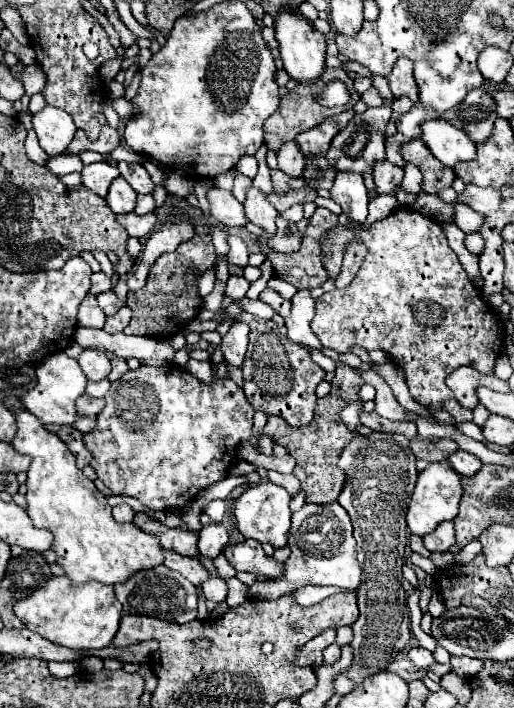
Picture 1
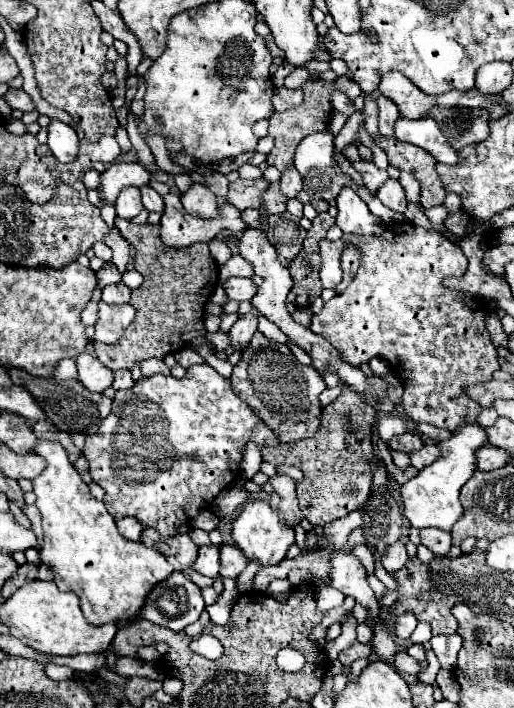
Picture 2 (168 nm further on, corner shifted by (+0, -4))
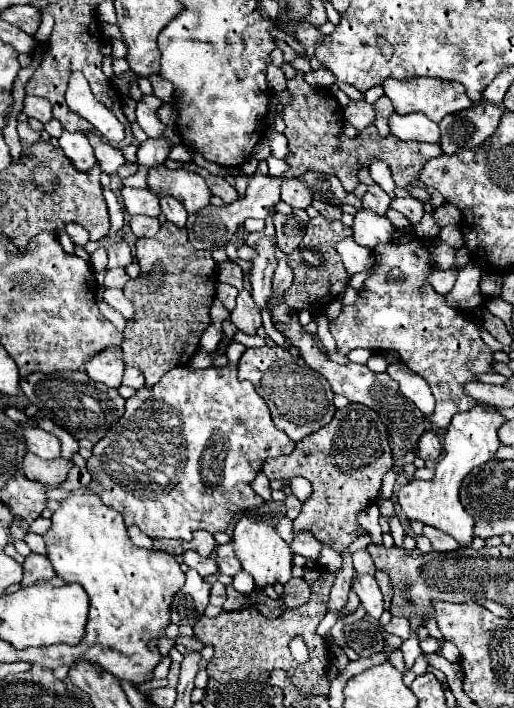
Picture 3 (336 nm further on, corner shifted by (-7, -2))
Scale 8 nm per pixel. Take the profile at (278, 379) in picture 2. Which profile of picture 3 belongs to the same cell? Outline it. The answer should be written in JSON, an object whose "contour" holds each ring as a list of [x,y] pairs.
{"contour":[[[263,346],[245,350],[239,360],[239,380],[249,380],[255,392],[265,400],[271,410],[271,418],[279,430],[283,430],[293,442],[327,426],[335,414],[333,392],[329,382],[319,372],[313,372],[301,358],[295,358],[281,346]]]}

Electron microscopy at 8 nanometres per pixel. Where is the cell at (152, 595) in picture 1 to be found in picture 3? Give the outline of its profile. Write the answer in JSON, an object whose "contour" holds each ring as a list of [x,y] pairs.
{"contour":[[[187,570],[187,582],[185,586],[173,596],[171,604],[171,622],[173,624],[189,624],[195,626],[195,622],[203,616],[207,604],[209,604],[209,588],[211,584],[205,582],[195,570]]]}

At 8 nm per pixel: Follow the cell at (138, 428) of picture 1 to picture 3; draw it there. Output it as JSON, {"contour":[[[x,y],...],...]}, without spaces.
{"contour":[[[227,364],[225,368],[203,368],[203,370],[191,370],[191,368],[173,368],[169,370],[161,382],[157,386],[151,388],[143,388],[139,390],[135,396],[131,396],[125,404],[125,412],[121,416],[121,420],[93,446],[93,456],[87,460],[87,470],[93,476],[89,488],[93,488],[97,492],[97,496],[109,504],[113,510],[117,510],[127,526],[139,526],[147,536],[155,538],[177,538],[183,542],[189,542],[195,530],[207,530],[211,534],[215,532],[225,532],[229,526],[229,520],[239,512],[239,510],[249,510],[255,508],[259,504],[263,504],[263,498],[259,498],[253,490],[251,490],[251,482],[253,478],[261,472],[261,466],[265,462],[265,458],[269,456],[281,456],[281,454],[289,454],[293,452],[295,442],[281,430],[275,428],[271,416],[269,416],[269,408],[267,404],[261,400],[261,396],[255,392],[253,384],[249,382],[239,382],[237,380],[237,366],[235,364]]]}

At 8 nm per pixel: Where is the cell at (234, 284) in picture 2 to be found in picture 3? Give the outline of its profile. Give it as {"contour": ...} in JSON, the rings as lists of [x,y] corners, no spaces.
{"contour":[[[245,288],[239,290],[237,306],[235,306],[233,314],[231,314],[231,320],[245,334],[255,334],[255,330],[261,326],[261,314],[257,312],[249,290],[245,290]]]}

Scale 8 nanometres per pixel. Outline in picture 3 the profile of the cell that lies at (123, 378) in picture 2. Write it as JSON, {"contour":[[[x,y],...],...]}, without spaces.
{"contour":[[[127,366],[127,368],[125,368],[125,376],[123,376],[123,386],[131,386],[131,388],[135,388],[135,390],[145,388],[145,378],[143,378],[143,374],[141,374],[137,368]]]}

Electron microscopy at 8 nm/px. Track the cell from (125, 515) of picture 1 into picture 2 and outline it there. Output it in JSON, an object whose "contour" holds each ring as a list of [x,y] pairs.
{"contour":[[[122,518],[116,522],[118,524],[118,530],[122,536],[126,536],[128,540],[132,542],[138,542],[140,540],[140,534],[142,534],[142,524],[136,520],[136,518]]]}

